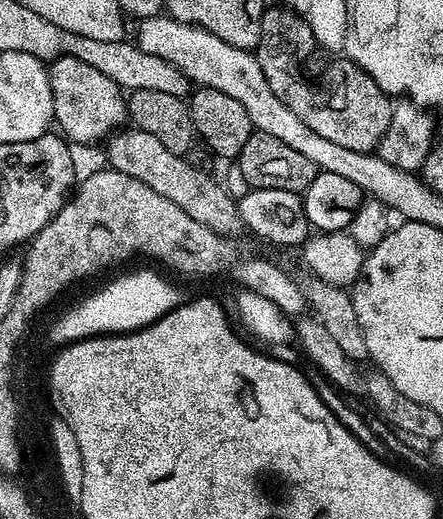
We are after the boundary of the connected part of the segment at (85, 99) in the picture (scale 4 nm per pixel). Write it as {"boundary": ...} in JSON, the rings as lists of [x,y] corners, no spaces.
{"boundary":[[[66,55],[52,60],[47,68],[50,77],[51,97],[54,98],[53,119],[56,126],[61,126],[59,128],[60,134],[66,140],[97,145],[108,140],[109,136],[124,124],[121,122],[126,122],[127,99],[122,88],[118,87],[115,81],[111,81],[111,77],[103,77],[103,73],[99,73],[99,69],[87,65],[87,61],[79,61],[75,57],[67,57]]]}

